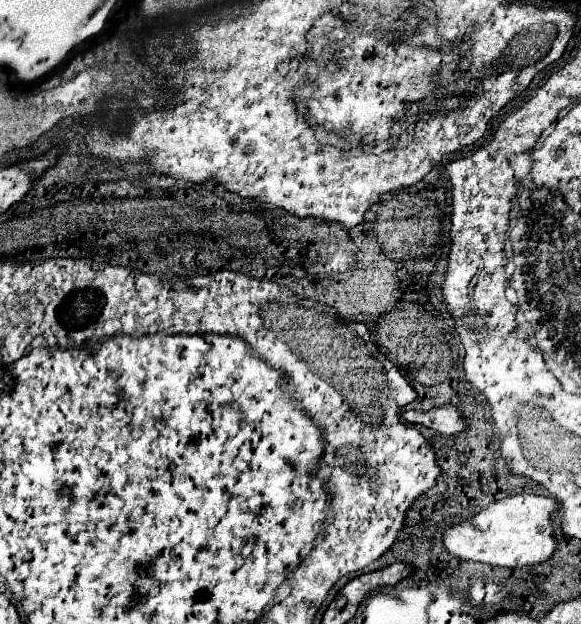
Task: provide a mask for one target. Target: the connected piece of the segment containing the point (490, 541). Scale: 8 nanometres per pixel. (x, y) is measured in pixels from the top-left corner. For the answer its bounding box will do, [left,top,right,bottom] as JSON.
[444,494,558,566]

